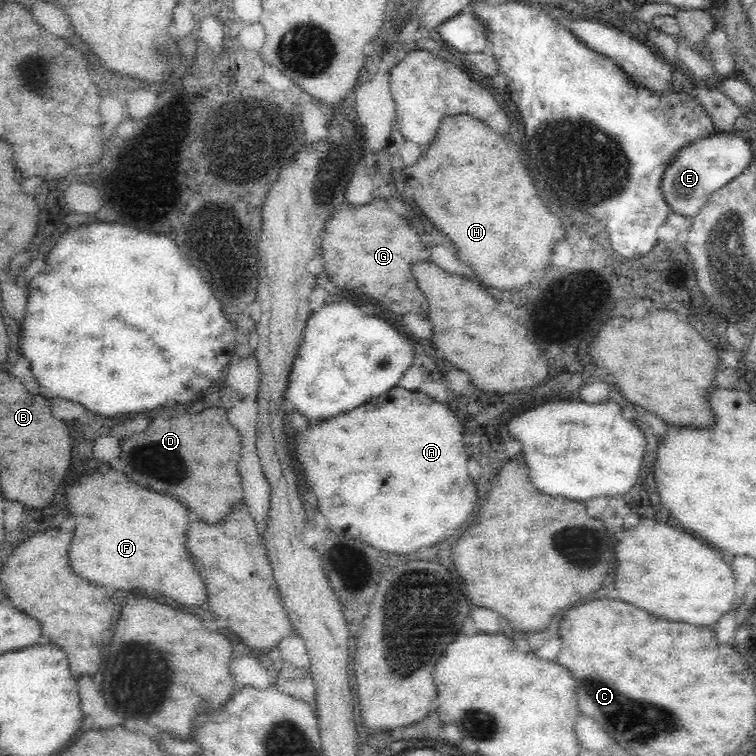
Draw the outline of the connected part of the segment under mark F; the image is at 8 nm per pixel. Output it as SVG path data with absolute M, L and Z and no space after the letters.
M108 468L106 472L76 476L64 488L64 500L68 514L74 518L68 548L74 574L98 586L156 590L180 600L186 594L186 602L180 604L206 600L206 588L184 548L188 512L176 498L144 488L126 474Z

